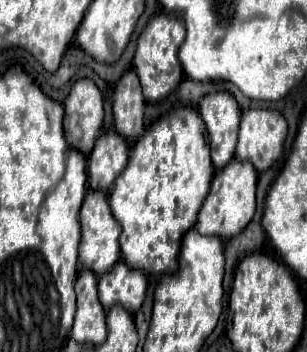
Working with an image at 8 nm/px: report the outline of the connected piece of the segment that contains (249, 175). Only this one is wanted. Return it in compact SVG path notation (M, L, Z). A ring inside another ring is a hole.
M232 160L224 168L216 170L210 192L198 214L198 232L226 240L246 228L256 210L256 178L258 172L254 172L254 166L248 160Z

